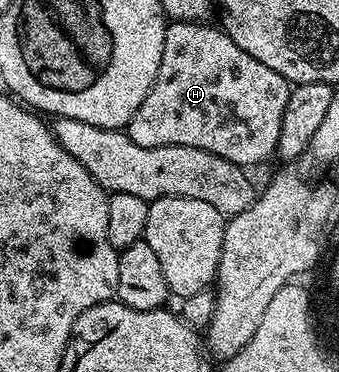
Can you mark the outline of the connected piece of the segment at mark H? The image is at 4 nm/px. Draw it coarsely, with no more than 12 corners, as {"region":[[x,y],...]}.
{"region":[[169,22],[134,145],[277,154],[290,84],[219,26]]}

